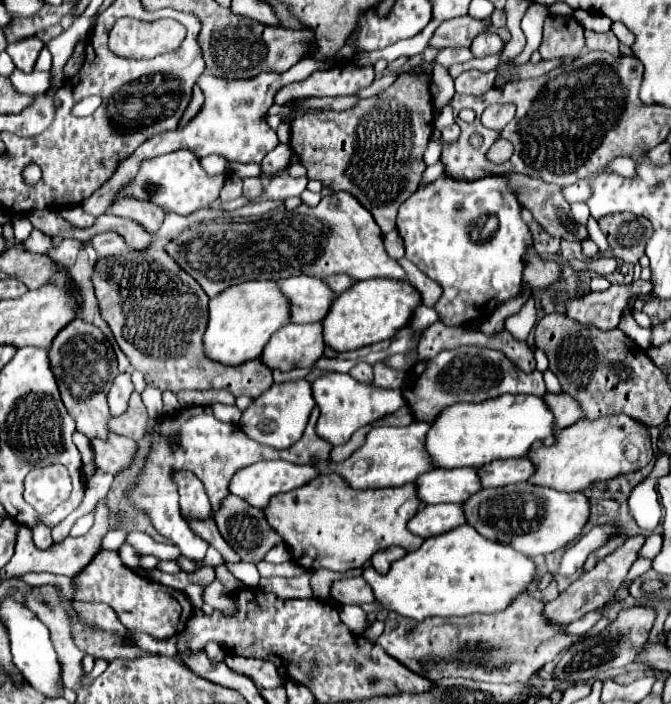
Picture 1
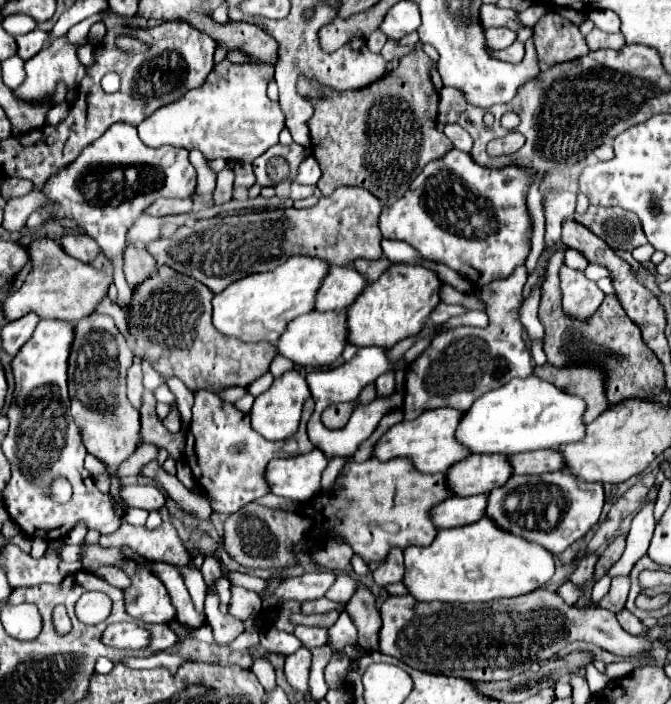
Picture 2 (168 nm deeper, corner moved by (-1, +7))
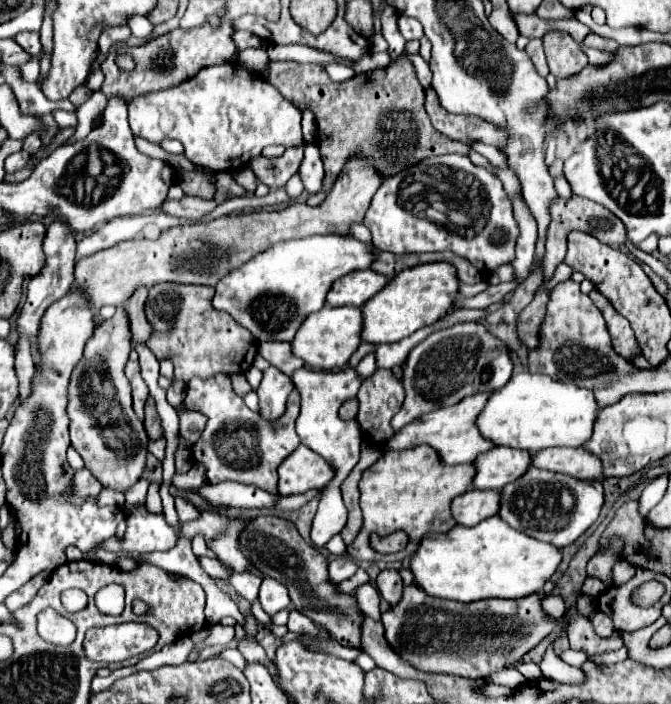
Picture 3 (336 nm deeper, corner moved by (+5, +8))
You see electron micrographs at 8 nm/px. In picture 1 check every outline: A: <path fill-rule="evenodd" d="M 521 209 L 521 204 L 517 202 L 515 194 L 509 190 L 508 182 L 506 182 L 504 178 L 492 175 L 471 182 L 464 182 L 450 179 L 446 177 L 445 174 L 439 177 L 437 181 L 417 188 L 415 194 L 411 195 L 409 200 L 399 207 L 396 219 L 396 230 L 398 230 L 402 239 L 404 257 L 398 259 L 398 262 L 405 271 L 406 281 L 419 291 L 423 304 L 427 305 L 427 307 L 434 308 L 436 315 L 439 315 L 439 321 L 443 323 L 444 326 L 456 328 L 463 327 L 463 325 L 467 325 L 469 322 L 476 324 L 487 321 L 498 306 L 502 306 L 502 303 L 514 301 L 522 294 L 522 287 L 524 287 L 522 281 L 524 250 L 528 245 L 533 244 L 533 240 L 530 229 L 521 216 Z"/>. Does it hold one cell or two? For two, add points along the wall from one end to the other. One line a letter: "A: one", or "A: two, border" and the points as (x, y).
A: two, border (404, 257), (439, 286), (441, 293), (435, 300), (434, 307)

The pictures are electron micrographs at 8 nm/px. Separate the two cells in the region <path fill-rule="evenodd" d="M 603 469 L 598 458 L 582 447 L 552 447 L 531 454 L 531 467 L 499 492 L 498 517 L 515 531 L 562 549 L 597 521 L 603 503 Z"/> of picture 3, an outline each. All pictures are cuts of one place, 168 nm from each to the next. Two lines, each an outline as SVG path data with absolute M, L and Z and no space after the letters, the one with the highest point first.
M552 447L545 450L537 451L531 454L531 466L537 469L544 469L546 471L553 471L553 473L562 473L563 475L570 475L576 479L597 479L603 482L604 475L601 462L598 458L582 447Z
M531 466L518 479L499 490L501 501L497 515L515 531L561 550L574 543L597 521L605 501L602 484L597 479L576 479Z

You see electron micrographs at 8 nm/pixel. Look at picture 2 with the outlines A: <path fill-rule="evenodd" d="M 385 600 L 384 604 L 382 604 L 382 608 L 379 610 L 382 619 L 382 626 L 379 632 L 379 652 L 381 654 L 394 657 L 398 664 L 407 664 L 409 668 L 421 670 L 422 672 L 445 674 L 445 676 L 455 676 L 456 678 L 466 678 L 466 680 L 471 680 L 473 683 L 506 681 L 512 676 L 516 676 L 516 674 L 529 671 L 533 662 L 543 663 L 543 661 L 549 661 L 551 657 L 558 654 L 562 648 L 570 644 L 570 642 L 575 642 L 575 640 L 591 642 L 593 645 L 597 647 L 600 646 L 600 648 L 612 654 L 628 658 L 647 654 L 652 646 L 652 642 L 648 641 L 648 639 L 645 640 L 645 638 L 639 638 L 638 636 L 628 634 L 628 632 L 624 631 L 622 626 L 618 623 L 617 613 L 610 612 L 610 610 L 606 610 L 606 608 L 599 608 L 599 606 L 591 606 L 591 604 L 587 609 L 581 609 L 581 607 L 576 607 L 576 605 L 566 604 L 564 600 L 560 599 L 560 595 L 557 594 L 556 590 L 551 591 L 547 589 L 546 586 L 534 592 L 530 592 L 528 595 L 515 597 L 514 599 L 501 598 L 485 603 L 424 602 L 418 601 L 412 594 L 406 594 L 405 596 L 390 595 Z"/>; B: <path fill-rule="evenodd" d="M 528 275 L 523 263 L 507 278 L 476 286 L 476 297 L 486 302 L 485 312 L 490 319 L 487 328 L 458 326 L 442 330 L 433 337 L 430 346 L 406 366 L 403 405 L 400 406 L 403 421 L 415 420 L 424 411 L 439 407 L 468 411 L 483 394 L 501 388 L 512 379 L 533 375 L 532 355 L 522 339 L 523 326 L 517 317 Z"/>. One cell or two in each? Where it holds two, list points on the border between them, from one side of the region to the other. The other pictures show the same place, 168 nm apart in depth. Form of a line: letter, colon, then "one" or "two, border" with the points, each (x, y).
A: one
B: one

